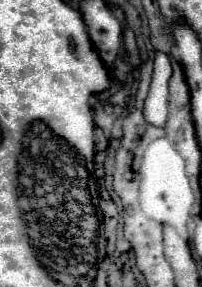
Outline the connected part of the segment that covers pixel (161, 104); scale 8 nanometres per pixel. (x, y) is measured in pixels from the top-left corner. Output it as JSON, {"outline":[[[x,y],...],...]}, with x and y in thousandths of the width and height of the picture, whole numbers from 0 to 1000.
{"outline":[[[837,223],[837,244],[767,244],[757,286],[738,307],[738,334],[718,348],[718,418],[757,439],[817,439],[827,418],[827,376],[837,376],[837,272],[856,244]]]}

